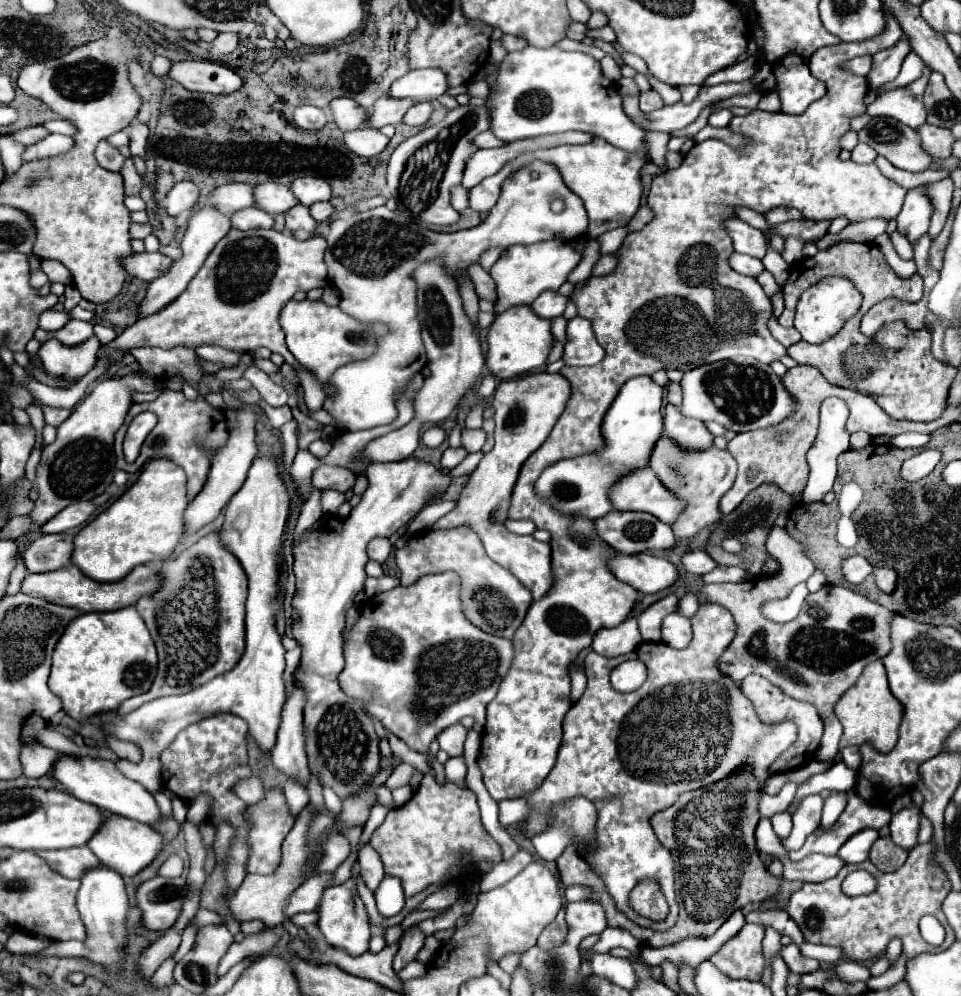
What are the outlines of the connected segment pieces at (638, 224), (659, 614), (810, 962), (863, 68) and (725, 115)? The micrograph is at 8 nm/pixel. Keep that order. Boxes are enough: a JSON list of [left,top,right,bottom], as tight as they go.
[[628,205,654,231],[638,595,678,641],[782,943,820,975],[848,55,872,75],[710,109,732,127]]

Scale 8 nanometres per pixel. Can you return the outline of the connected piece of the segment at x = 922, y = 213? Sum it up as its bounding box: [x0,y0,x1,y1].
[896,187,932,245]

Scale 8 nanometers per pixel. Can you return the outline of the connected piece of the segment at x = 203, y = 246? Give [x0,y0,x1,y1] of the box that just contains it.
[140,207,230,317]

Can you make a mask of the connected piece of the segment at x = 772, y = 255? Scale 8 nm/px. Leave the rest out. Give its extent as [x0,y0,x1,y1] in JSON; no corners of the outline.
[762,233,790,289]

